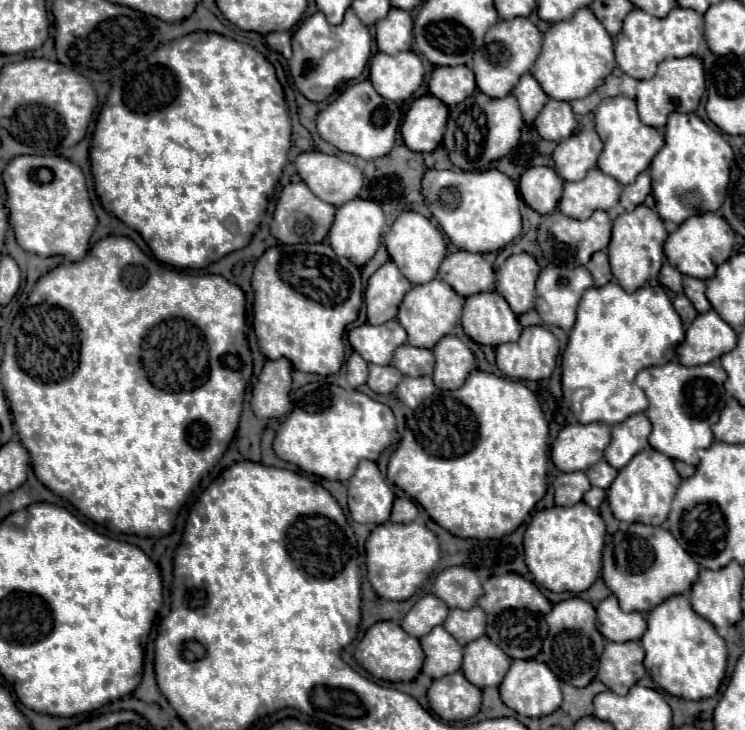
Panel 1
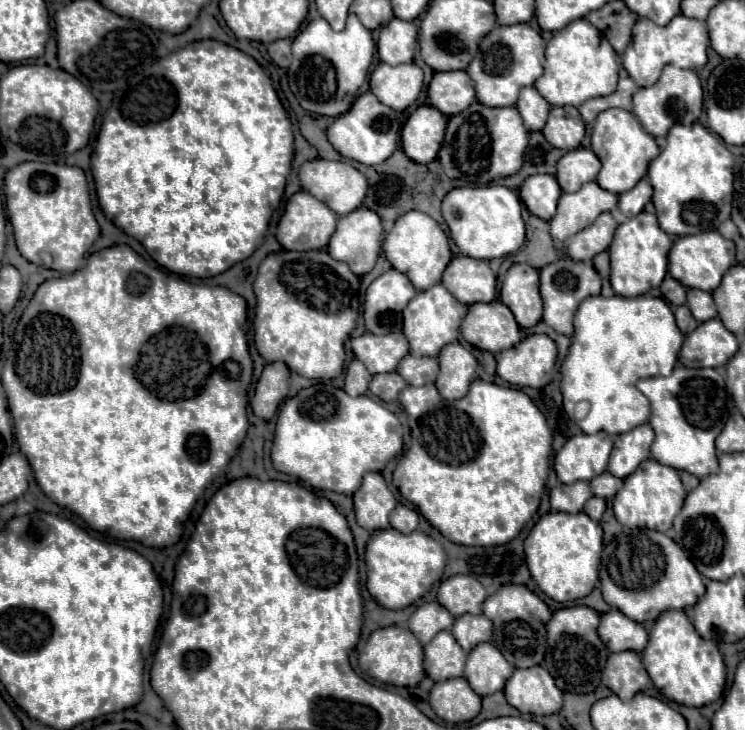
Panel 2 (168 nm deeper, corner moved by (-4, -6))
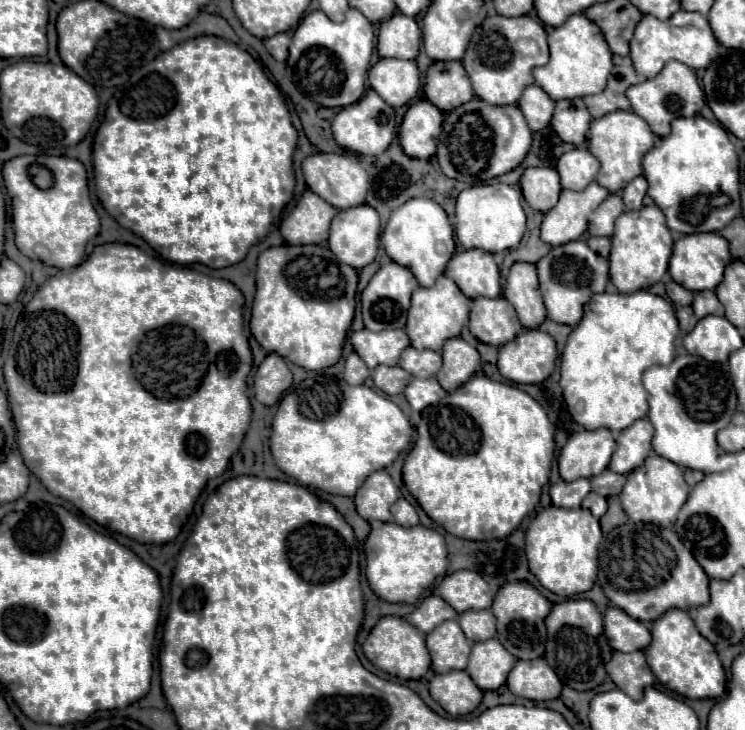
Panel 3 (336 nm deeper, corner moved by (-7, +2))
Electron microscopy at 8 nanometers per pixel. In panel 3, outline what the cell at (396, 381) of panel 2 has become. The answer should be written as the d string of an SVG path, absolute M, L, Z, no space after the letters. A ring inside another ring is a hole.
M378 366L374 372L372 372L372 380L376 384L376 388L380 388L382 392L386 394L400 394L408 382L412 380L412 376L402 370L400 366Z

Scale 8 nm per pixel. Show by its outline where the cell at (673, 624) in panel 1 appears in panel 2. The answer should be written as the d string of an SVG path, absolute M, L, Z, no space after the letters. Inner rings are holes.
M683 610L663 612L653 624L649 644L641 654L645 670L663 696L685 706L705 706L717 702L725 688L725 662L723 654L713 640L705 640L697 634L693 622Z

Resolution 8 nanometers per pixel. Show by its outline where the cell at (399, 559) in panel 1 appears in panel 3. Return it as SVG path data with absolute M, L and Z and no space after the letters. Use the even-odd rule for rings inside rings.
M378 524L364 542L366 578L374 594L386 602L416 604L438 576L448 568L448 552L442 534L426 526L402 528L398 524Z

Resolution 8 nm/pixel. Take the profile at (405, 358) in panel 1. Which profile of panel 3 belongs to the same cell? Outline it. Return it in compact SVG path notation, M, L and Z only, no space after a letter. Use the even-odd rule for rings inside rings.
M408 346L400 356L400 366L416 378L436 376L436 372L440 370L440 364L442 364L442 356L432 350L416 350Z

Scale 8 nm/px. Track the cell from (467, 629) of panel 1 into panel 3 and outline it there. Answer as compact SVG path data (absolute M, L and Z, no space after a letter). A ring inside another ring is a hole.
M468 610L460 614L458 624L462 626L466 638L472 642L496 636L496 618L492 616L492 610Z

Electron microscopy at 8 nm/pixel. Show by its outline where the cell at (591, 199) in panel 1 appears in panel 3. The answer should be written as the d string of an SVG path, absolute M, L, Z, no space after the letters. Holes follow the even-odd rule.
M592 182L584 192L560 192L558 204L544 214L540 238L550 246L578 240L588 228L588 216L608 198L608 190Z

